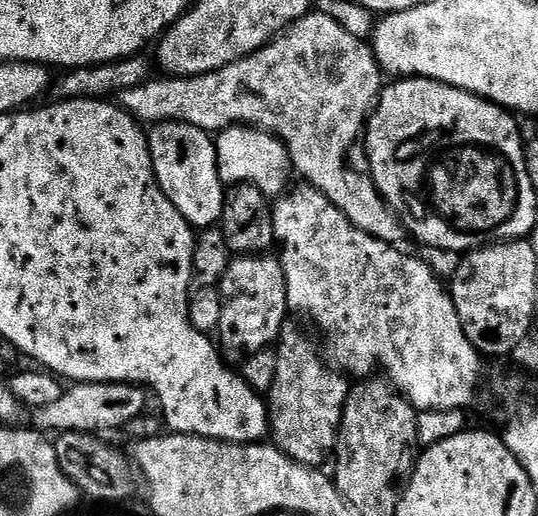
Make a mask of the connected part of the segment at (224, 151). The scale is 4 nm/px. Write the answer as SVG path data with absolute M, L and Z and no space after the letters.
M238 124L220 131L215 138L219 176L226 184L248 184L262 190L266 196L281 196L290 185L291 163L289 152L280 138L255 126Z

